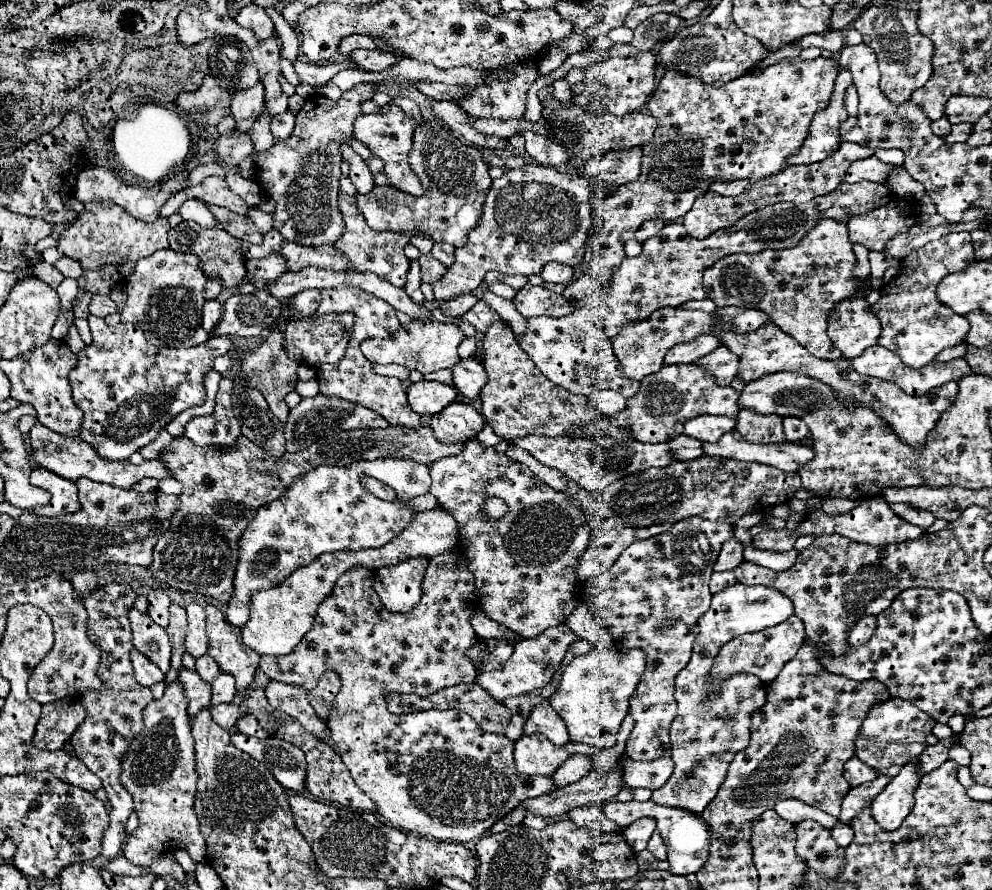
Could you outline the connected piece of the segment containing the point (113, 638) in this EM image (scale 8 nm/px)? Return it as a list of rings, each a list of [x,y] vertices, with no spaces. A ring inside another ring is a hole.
[[[112,583],[112,585],[100,587],[98,593],[92,593],[84,601],[84,607],[90,617],[90,633],[94,633],[94,641],[98,641],[102,649],[100,669],[102,669],[102,679],[106,679],[106,685],[102,687],[102,693],[82,693],[80,701],[82,705],[86,705],[88,715],[84,723],[74,731],[74,737],[70,737],[70,743],[74,745],[78,759],[102,779],[102,787],[106,789],[106,795],[112,807],[110,829],[102,837],[102,853],[100,853],[108,861],[120,855],[128,837],[124,825],[130,813],[134,811],[134,799],[120,781],[122,759],[130,751],[130,743],[144,729],[142,711],[154,699],[152,691],[148,687],[138,685],[132,673],[132,663],[130,663],[132,629],[128,621],[128,613],[134,607],[134,599],[136,599],[136,593],[130,587]]]

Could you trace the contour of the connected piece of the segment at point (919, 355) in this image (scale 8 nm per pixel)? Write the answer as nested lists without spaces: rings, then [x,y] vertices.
[[[948,233],[910,253],[910,257],[904,261],[902,273],[898,273],[894,281],[880,289],[880,299],[870,307],[870,311],[882,323],[878,345],[894,351],[908,367],[922,369],[932,363],[940,351],[962,343],[970,331],[970,323],[966,317],[954,313],[948,305],[938,301],[936,287],[942,277],[954,271],[962,271],[974,261],[970,233]]]

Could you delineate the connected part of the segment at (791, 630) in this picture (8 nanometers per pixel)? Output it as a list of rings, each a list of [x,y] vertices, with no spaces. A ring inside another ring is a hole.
[[[792,615],[786,621],[782,621],[780,625],[756,631],[756,633],[746,633],[746,635],[738,635],[734,637],[734,641],[728,641],[714,663],[712,669],[712,683],[714,683],[714,691],[720,691],[720,681],[732,676],[732,673],[752,673],[758,675],[762,683],[770,685],[778,673],[782,671],[782,667],[796,655],[800,643],[804,637],[804,623],[800,621],[800,617]]]

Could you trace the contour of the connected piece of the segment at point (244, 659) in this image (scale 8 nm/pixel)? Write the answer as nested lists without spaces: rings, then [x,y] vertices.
[[[206,605],[206,635],[208,655],[220,665],[222,671],[234,675],[238,691],[252,685],[260,657],[246,649],[240,639],[240,627],[226,621],[222,611],[214,605]]]

